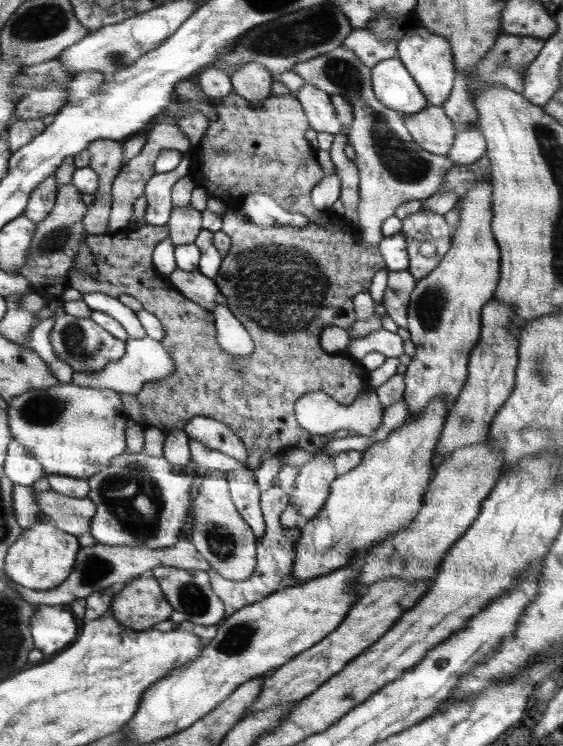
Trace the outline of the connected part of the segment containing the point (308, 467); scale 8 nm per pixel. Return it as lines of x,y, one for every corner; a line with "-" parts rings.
315,453
306,464
299,467
289,500
290,505
299,510
303,523
313,519
322,510
330,494
330,485
336,477
334,460
324,453

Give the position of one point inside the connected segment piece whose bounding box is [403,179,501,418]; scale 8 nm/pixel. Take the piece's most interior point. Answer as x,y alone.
444,311

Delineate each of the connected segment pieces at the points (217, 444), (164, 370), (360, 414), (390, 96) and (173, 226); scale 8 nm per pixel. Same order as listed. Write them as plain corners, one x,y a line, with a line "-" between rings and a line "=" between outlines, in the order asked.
198,415
184,426
190,439
202,441
207,447
221,451
247,466
247,450
240,437
222,422
=
151,336
126,340
125,356
116,362
109,362
104,370
98,372
76,372
71,382
78,386
97,389
112,389
118,393
138,394
145,382
167,378
175,369
175,362
159,340
=
368,384
352,404
348,406
328,396
321,390
314,390
304,394
295,402
295,418
299,426
314,435
326,435
341,430
354,431
358,436
373,435
374,430
382,422
383,406
377,397
377,391
=
397,56
381,60
371,68
371,83
375,97
386,108
403,115
428,106
423,92
=
190,205
173,208
167,226
170,240
175,246
193,243
202,230
202,212

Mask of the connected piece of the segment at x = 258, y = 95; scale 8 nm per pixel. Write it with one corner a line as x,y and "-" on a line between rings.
257,62
241,66
229,77
233,84
233,92
245,98
252,106
260,105
260,102
273,94
273,75

